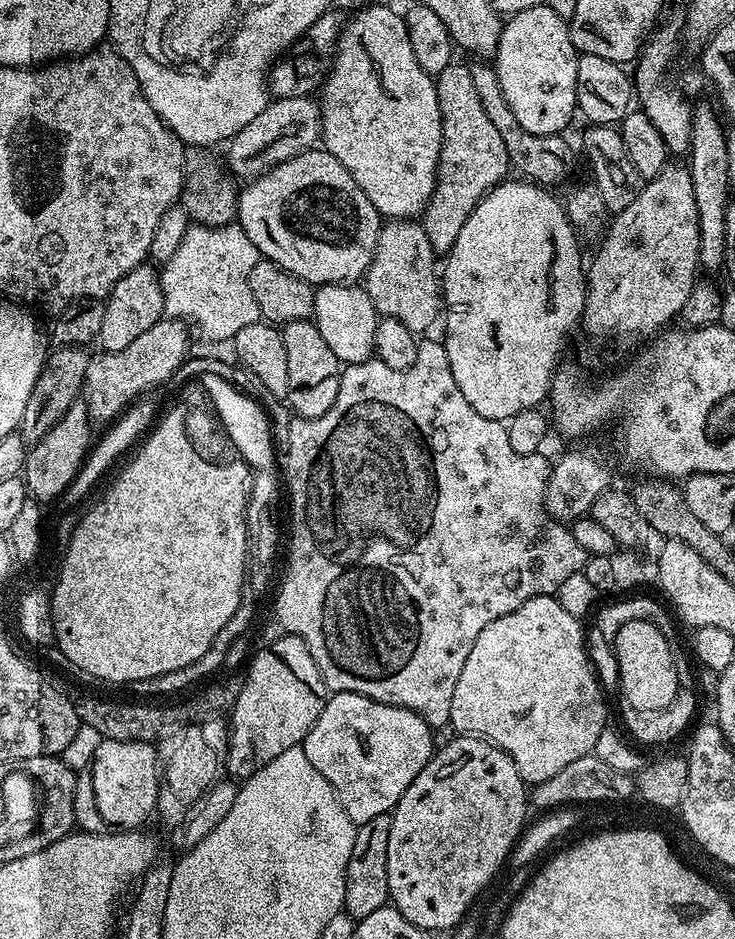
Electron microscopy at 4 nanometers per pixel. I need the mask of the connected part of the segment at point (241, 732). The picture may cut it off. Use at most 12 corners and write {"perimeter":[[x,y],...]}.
{"perimeter":[[302,638],[258,649],[230,708],[227,775],[301,747],[329,695]]}

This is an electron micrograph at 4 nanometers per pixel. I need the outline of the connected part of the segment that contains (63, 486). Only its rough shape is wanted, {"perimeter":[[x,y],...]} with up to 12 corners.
{"perimeter":[[75,402],[27,449],[31,499],[59,501],[94,444]]}

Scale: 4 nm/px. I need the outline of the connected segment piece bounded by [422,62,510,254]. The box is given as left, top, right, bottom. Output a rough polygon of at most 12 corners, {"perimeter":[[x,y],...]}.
{"perimeter":[[468,64],[434,79],[436,189],[422,213],[446,254],[510,165]]}

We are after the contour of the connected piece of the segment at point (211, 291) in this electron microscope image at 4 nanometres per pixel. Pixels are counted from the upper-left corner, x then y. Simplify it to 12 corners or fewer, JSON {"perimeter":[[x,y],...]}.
{"perimeter":[[239,223],[189,225],[160,272],[165,313],[212,340],[261,319]]}

